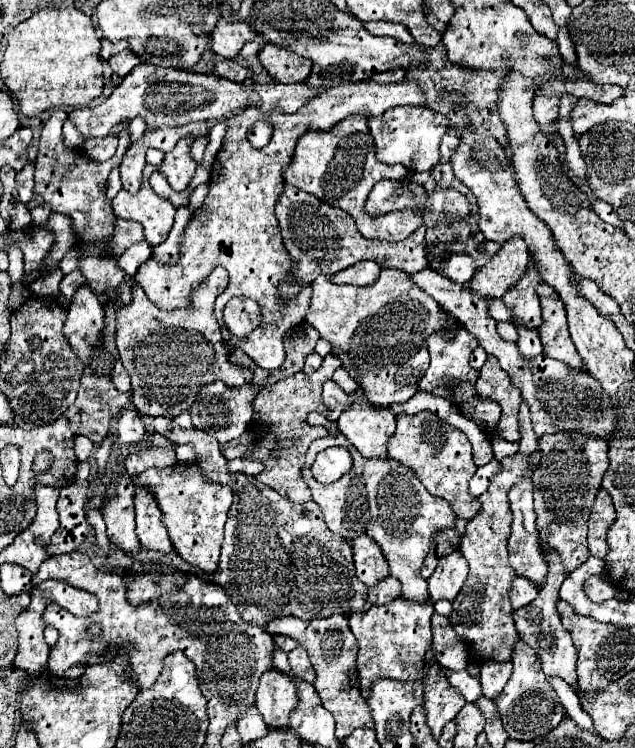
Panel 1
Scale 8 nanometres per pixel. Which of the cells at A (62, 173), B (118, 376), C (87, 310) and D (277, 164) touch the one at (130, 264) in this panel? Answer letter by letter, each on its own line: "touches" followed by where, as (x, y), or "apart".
A: touches (121, 267)
B: apart
C: apart
D: touches (140, 265)

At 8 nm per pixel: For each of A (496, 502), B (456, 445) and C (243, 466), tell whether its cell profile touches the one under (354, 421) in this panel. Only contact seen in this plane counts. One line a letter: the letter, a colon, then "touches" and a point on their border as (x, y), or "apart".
A: apart
B: touches (390, 436)
C: apart

